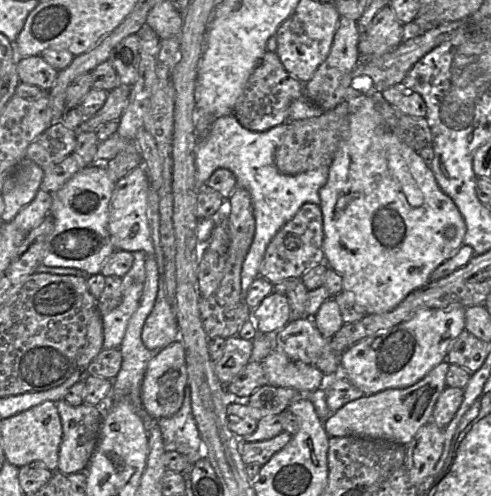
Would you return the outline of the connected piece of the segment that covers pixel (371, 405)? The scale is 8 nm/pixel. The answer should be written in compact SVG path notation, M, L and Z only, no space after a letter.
M447 360L439 363L410 387L386 389L345 404L323 420L326 433L329 437L353 435L383 439L406 446L418 429L431 421L434 405L446 387L445 377L449 365Z

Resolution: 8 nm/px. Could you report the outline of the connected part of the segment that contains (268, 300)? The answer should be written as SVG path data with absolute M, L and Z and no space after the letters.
M273 291L262 300L257 308L252 310L252 318L258 333L277 333L292 319L287 296Z

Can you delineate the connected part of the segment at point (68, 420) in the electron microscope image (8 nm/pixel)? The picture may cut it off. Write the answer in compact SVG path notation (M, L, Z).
M65 399L55 403L62 424L57 470L66 476L85 472L99 440L102 407L85 403L71 406Z

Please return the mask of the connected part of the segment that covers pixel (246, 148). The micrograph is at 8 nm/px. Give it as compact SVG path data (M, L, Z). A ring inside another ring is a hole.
M232 113L216 118L208 134L196 145L196 191L200 192L207 187L206 182L212 174L217 169L224 168L235 175L237 187L246 189L251 196L255 233L241 270L242 300L252 282L260 276L260 265L270 241L283 225L295 216L303 204L313 203L320 206L319 191L328 179L327 165L296 175L285 175L276 168L274 153L286 130L287 123L283 123L266 131L251 131L244 128Z

